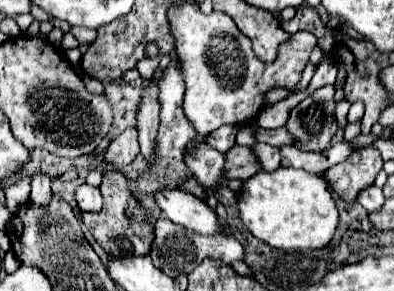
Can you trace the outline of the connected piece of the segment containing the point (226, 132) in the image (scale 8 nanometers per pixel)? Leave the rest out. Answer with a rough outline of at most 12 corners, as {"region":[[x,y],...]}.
{"region":[[223,125],[205,142],[225,153],[234,146],[238,125]]}

